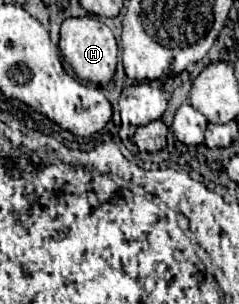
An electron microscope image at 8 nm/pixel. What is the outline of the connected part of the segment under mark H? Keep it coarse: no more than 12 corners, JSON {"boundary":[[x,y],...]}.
{"boundary":[[93,16],[61,24],[59,50],[85,82],[107,84],[117,42]]}

